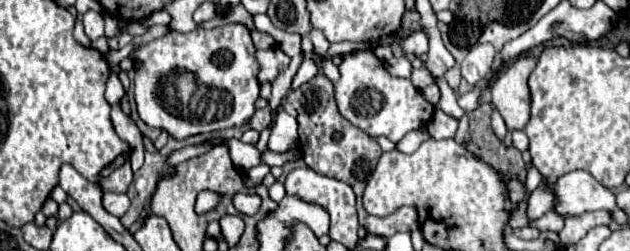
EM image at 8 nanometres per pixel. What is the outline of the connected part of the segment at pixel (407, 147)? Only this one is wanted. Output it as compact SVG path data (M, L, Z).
M426 127L424 129L416 129L416 131L412 131L412 133L408 133L400 143L398 143L398 151L402 151L402 153L414 153L426 139L428 139L430 135L428 135L428 131L426 131Z

